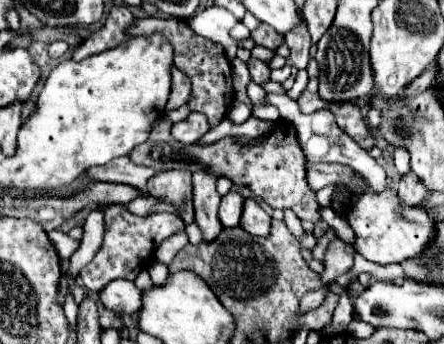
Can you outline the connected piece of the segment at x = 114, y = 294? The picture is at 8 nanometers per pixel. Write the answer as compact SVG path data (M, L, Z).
M126 279L110 281L100 291L100 301L106 309L112 309L114 313L138 313L142 307L142 291Z

